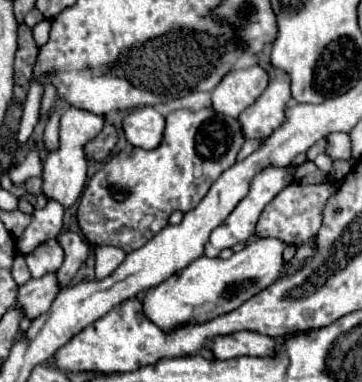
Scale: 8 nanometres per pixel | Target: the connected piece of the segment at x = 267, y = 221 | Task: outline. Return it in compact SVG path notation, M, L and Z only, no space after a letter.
M289 185L267 205L257 223L257 237L275 237L285 243L303 245L315 237L321 225L321 209L335 189L327 185Z

